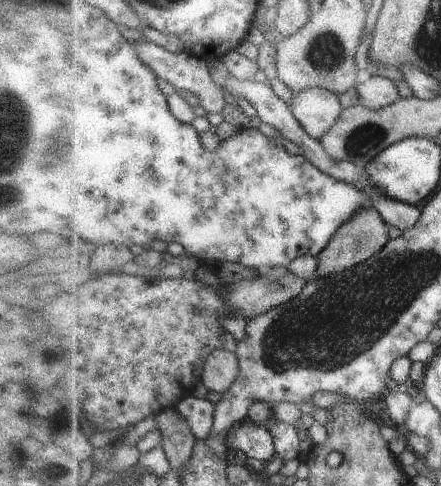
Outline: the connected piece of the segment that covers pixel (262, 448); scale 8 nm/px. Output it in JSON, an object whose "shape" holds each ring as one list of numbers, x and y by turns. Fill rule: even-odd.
{"shape":[[251,420,236,425,226,437,228,447,234,453,241,451,248,458,266,465,277,457,277,444,269,425,255,425]]}

